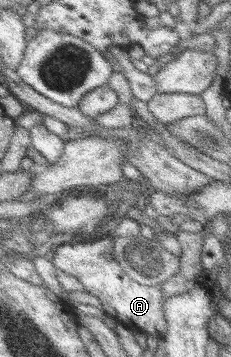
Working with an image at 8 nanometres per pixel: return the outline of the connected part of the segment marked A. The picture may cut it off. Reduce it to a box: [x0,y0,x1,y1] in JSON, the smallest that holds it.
[50,236,210,337]

